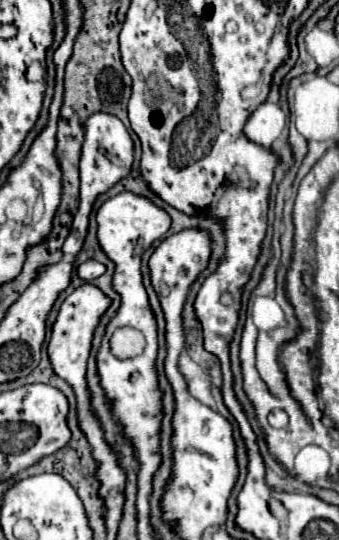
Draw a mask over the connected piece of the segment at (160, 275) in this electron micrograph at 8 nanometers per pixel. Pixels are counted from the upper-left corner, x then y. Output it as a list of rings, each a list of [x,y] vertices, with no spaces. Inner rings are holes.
[[[180,231],[168,239],[164,239],[148,259],[150,283],[156,291],[164,319],[166,319],[166,351],[182,351],[184,349],[184,333],[182,333],[182,307],[186,299],[186,291],[198,273],[208,265],[210,257],[210,239],[204,231]]]

